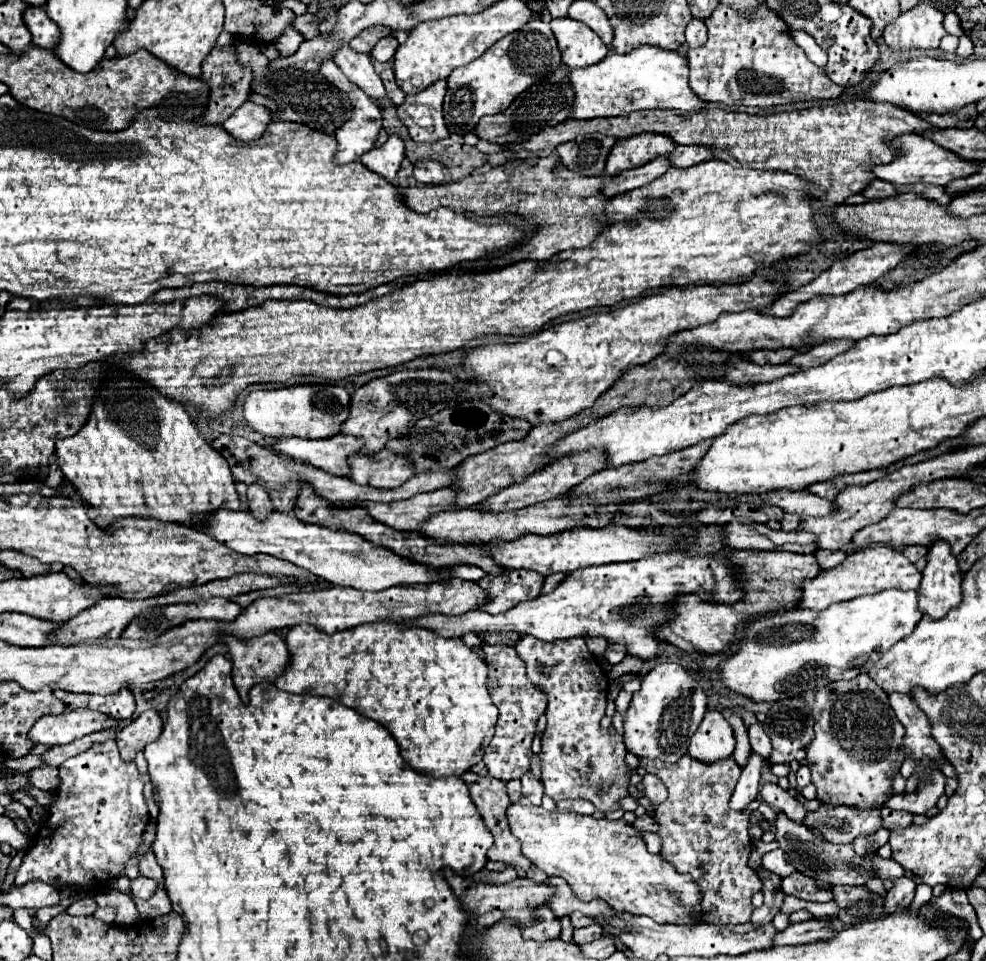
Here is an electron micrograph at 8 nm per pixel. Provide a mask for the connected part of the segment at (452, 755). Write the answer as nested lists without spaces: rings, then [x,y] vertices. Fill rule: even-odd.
[[[377,620],[333,636],[319,632],[309,624],[297,624],[289,630],[285,642],[291,652],[291,664],[287,666],[285,676],[275,680],[279,690],[329,696],[357,710],[365,718],[377,720],[393,734],[401,746],[401,756],[417,772],[429,772],[433,776],[461,776],[473,764],[481,762],[481,750],[493,738],[497,706],[487,690],[487,664],[461,638],[443,638],[433,630],[409,626],[407,622]]]

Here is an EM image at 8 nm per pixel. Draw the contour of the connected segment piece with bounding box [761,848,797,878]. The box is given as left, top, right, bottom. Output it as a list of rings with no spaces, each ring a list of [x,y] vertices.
[[[781,848],[765,854],[761,866],[767,868],[767,870],[771,870],[771,872],[775,872],[775,874],[779,874],[781,878],[797,872],[797,868],[793,868],[793,864],[789,864],[789,860],[785,858],[785,852],[781,852]]]

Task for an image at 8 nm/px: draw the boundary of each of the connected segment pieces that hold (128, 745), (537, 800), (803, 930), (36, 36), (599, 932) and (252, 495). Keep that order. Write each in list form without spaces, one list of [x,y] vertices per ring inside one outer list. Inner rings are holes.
[[[145,710],[139,718],[131,720],[117,732],[117,746],[123,760],[133,760],[145,744],[155,742],[163,730],[163,720],[157,710]]]
[[[527,772],[527,776],[521,778],[521,784],[523,784],[523,794],[529,796],[529,800],[533,804],[541,804],[541,796],[543,796],[541,780],[537,780],[531,772]]]
[[[805,920],[797,924],[789,924],[785,930],[777,932],[773,936],[773,944],[807,944],[807,942],[817,942],[817,940],[829,940],[835,934],[833,924],[827,920]]]
[[[29,6],[23,14],[23,20],[33,36],[33,44],[39,48],[55,48],[59,44],[61,32],[59,26],[47,16],[47,12],[39,6]]]
[[[589,924],[585,928],[575,928],[575,934],[573,934],[573,942],[577,944],[587,944],[587,942],[593,942],[597,938],[603,936],[603,928],[599,924]]]
[[[251,484],[247,488],[247,500],[249,500],[249,510],[257,518],[265,518],[269,512],[273,512],[269,494],[267,494],[267,490],[265,490],[263,484]]]

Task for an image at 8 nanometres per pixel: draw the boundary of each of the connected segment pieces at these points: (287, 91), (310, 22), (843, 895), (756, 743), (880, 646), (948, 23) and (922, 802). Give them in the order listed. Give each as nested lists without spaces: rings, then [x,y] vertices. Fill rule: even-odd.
[[[249,42],[237,44],[237,56],[239,56],[239,64],[245,64],[253,70],[251,90],[277,102],[277,112],[271,112],[273,120],[301,122],[301,124],[307,124],[309,128],[335,134],[335,130],[349,118],[349,112],[351,112],[349,98],[343,92],[339,92],[333,84],[329,84],[321,76],[321,72],[299,72],[295,68],[269,72],[269,58],[255,44],[249,44]]]
[[[307,12],[307,14],[303,14],[303,16],[297,16],[297,18],[293,20],[293,28],[299,30],[307,40],[311,40],[311,38],[315,38],[315,36],[319,34],[317,24],[321,24],[321,16],[311,14],[311,12]]]
[[[837,886],[833,888],[833,900],[839,906],[837,918],[845,926],[855,926],[861,922],[877,920],[887,916],[883,912],[885,898],[865,888],[853,888],[853,886]]]
[[[753,722],[749,726],[749,740],[751,740],[753,752],[757,752],[757,754],[761,754],[765,758],[771,754],[771,740],[769,740],[769,736],[767,736],[761,722]]]
[[[885,590],[869,596],[859,596],[847,602],[833,604],[825,610],[787,610],[753,620],[739,650],[721,664],[721,680],[727,688],[751,698],[753,702],[775,702],[781,698],[795,698],[805,690],[827,686],[837,680],[853,680],[867,672],[889,646],[909,636],[923,612],[919,610],[917,590]]]
[[[952,11],[944,16],[943,25],[949,34],[961,37],[964,30],[960,24],[961,22],[955,12]]]
[[[935,772],[927,786],[917,788],[917,792],[913,794],[895,794],[885,802],[884,807],[911,812],[911,814],[925,814],[935,806],[935,802],[943,794],[945,794],[945,776],[941,772]]]

